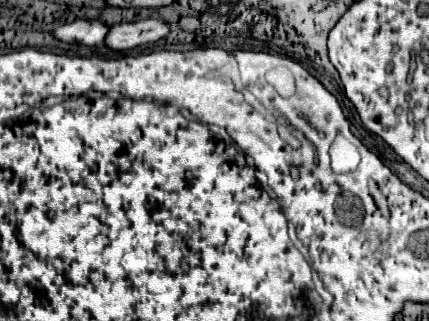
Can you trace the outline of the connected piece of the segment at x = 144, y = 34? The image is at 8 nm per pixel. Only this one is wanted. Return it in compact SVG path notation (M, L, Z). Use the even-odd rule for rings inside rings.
M158 18L128 22L128 24L116 24L110 28L106 36L106 44L114 50L130 50L140 44L150 44L160 38L164 38L170 32L168 22Z

